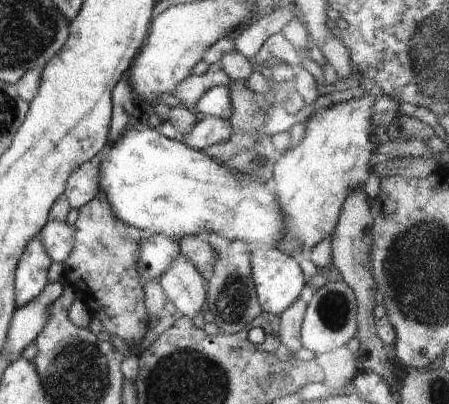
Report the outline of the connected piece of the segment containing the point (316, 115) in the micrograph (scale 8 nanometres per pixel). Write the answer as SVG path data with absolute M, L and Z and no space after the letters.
M367 91L361 98L331 104L317 110L306 120L303 137L294 146L279 154L273 164L270 185L286 213L289 232L280 245L270 245L271 248L300 258L308 254L313 246L333 234L343 202L353 190L363 188L371 172L370 156L376 152L379 144L388 139L386 132L398 114L399 102L388 95L376 96Z

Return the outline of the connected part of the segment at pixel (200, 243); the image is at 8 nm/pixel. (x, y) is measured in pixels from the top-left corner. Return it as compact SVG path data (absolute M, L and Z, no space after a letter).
M184 236L178 240L180 252L200 271L206 282L212 278L217 258L204 236Z

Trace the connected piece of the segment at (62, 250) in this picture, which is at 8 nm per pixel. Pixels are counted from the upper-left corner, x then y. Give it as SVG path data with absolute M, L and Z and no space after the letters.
M48 221L40 230L40 238L54 262L63 262L72 252L75 228L66 221Z

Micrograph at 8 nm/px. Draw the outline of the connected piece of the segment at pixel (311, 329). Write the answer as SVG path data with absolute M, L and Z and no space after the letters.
M330 279L316 289L301 324L301 343L316 355L344 346L357 334L357 298L343 280Z

